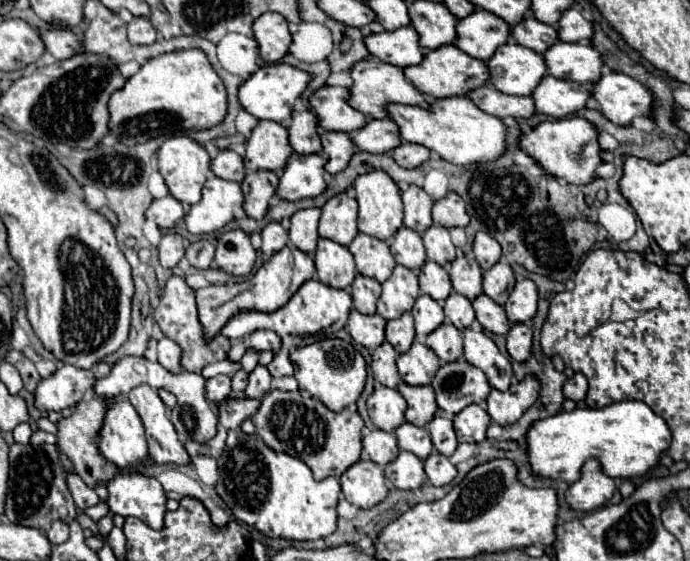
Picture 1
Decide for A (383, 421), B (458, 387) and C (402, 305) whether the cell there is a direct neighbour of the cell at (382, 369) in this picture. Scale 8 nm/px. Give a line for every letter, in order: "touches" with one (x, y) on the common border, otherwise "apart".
A: touches (385, 386)
B: apart
C: apart

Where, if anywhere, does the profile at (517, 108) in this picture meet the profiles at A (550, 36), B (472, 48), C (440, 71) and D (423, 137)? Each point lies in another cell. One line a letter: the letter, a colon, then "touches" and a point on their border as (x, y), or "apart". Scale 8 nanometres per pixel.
A: apart
B: apart
C: touches (477, 88)
D: touches (481, 108)

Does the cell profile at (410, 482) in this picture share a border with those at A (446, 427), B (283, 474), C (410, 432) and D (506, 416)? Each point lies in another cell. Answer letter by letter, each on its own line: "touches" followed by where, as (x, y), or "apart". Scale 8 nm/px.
A: apart
B: apart
C: touches (414, 453)
D: apart

